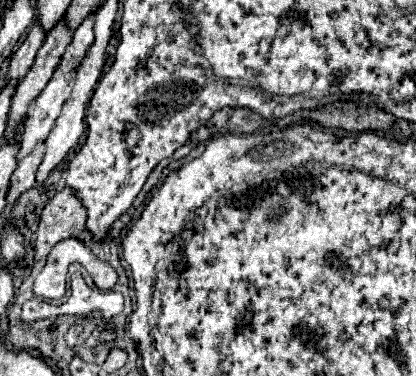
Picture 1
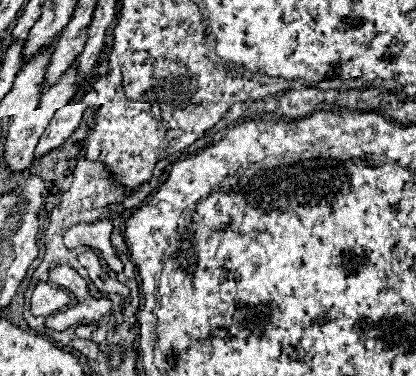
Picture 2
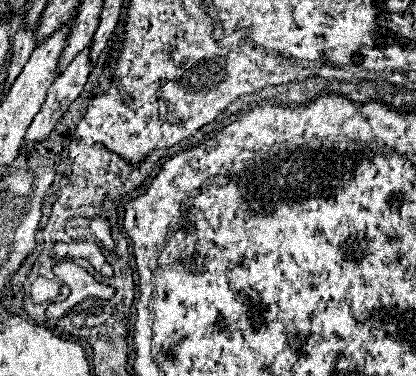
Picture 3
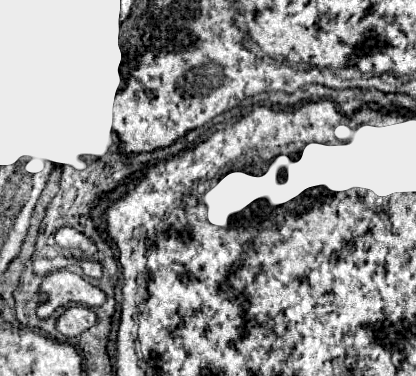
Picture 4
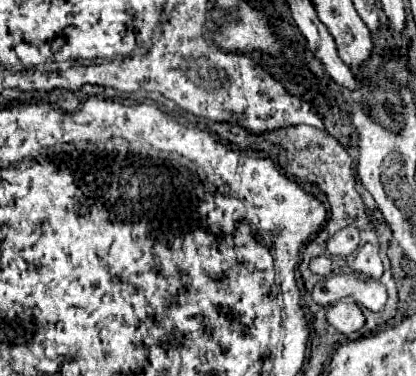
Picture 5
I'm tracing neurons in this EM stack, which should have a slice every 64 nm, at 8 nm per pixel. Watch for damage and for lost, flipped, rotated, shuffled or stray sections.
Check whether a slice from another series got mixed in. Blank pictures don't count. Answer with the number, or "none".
none

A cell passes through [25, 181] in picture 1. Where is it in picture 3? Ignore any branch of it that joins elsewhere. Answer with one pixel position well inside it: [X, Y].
[70, 85]

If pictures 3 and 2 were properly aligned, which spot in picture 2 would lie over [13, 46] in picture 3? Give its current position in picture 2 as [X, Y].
[12, 39]

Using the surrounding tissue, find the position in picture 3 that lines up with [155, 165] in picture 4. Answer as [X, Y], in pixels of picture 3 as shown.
[166, 156]

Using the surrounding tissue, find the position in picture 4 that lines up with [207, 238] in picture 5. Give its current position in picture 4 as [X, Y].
[208, 238]

